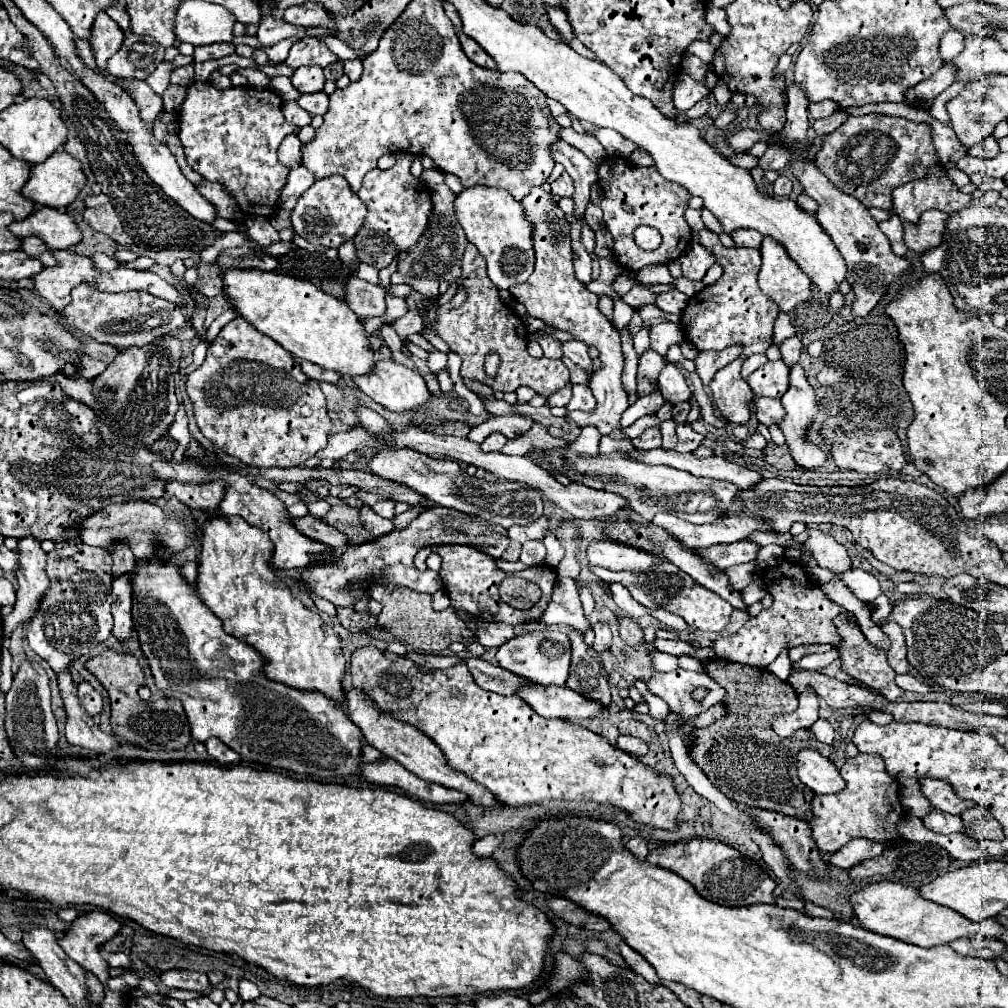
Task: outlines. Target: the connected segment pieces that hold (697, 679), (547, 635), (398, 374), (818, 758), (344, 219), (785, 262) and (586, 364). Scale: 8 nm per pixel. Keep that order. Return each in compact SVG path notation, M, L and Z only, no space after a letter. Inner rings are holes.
M684 669L657 672L646 681L646 687L651 693L664 699L672 713L680 715L686 721L686 725L680 727L680 733L682 733L684 745L688 747L692 743L692 733L694 733L694 725L690 723L690 719L694 719L696 715L706 711L710 705L716 705L724 699L724 689L718 687L714 679L710 679L704 673L694 673L694 671L684 671ZM698 687L708 689L702 701L692 699L692 691Z
M540 629L526 635L516 635L514 639L510 639L506 645L498 649L496 659L502 669L508 669L510 673L524 677L532 683L564 685L568 679L568 667L570 667L570 639L568 635L556 629Z
M378 359L370 373L364 373L362 377L352 377L352 381L364 395L368 395L376 403L380 403L386 409L396 411L396 413L402 413L406 409L414 409L418 405L426 405L432 401L430 391L426 387L426 381L422 379L422 375L412 371L410 367L394 361L394 359Z
M802 749L798 753L796 765L800 781L814 793L824 795L824 793L838 793L844 789L844 779L840 777L840 771L834 767L830 759L822 757L818 751Z
M330 175L326 179L318 179L298 199L298 203L292 211L292 227L294 227L296 235L304 237L310 243L338 249L344 241L348 241L356 235L356 231L362 227L364 215L366 215L366 205L350 189L346 179L342 175Z
M772 237L762 239L762 267L760 267L760 289L776 301L782 311L794 309L810 295L810 277L790 259L778 241Z
M572 339L572 341L562 343L562 353L564 353L564 357L568 357L568 359L572 359L576 365L580 365L580 367L586 371L588 379L590 379L590 373L592 373L594 369L592 369L592 359L590 359L590 355L588 355L588 345L586 345L584 341Z

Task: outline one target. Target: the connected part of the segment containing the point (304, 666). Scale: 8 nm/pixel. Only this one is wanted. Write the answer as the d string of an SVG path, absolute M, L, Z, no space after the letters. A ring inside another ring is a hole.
M210 517L202 527L200 535L200 557L198 557L198 579L196 591L200 599L210 607L216 617L222 619L224 631L234 635L240 641L246 641L254 647L264 659L264 675L280 681L288 687L302 689L302 691L320 691L330 699L342 703L342 675L344 675L344 655L340 651L340 637L334 633L330 625L322 621L318 613L308 609L300 599L292 595L288 585L274 573L270 565L270 539L262 529L254 529L242 517Z

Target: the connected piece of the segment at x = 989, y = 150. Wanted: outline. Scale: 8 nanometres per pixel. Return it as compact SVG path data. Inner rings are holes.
M990 135L990 137L986 137L980 145L976 145L970 153L972 153L974 157L978 157L978 159L992 159L992 157L996 157L996 155L1000 153L998 141Z

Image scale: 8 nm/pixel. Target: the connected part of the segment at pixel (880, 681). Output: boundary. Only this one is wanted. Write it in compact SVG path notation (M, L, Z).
M846 615L834 617L834 625L838 629L838 635L842 637L842 641L836 647L838 653L840 653L840 661L842 661L842 671L846 671L850 677L860 681L870 691L880 693L888 701L896 701L902 695L902 689L894 683L896 673L894 673L894 669L886 661L886 651L884 649L876 649L874 645L870 645L868 639L862 635L858 623L852 621L852 619L846 619Z

